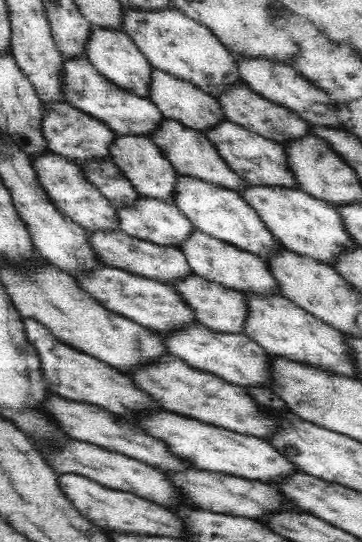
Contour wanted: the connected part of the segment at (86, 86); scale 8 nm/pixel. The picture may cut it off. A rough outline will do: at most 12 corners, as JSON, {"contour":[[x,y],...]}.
{"contour":[[64,59],[67,104],[118,136],[150,137],[151,102],[116,87],[87,60]]}

